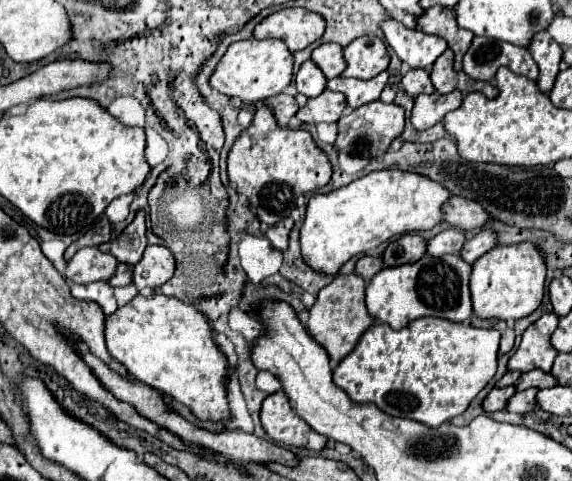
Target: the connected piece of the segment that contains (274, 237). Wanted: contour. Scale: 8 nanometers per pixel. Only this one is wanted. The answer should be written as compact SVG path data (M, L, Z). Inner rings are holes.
M286 217L286 219L284 219L284 221L280 221L278 225L274 225L274 227L268 227L268 229L266 229L266 233L264 233L264 235L268 237L268 241L272 243L272 247L274 247L274 249L284 251L284 249L288 247L288 233L290 233L292 225L294 225L292 217Z

